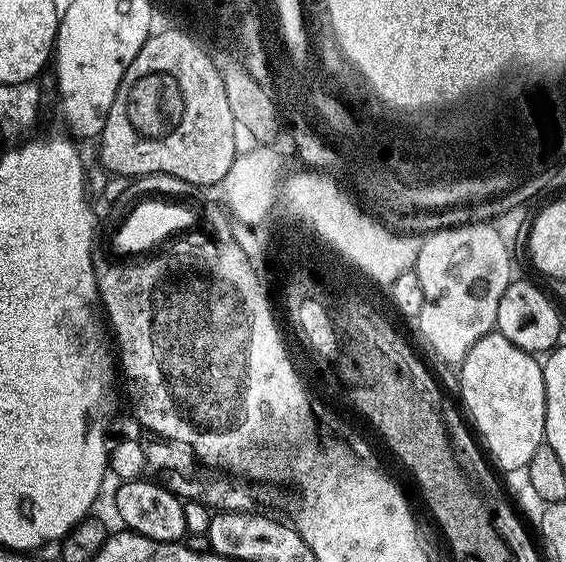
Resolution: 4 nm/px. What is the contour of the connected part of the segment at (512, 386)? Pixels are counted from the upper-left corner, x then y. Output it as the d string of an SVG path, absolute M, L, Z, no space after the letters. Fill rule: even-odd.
M494 332L479 339L459 363L460 390L461 398L473 417L472 425L488 457L505 470L524 471L545 442L545 381L542 363L526 350L511 344L511 340L507 340L500 332Z

